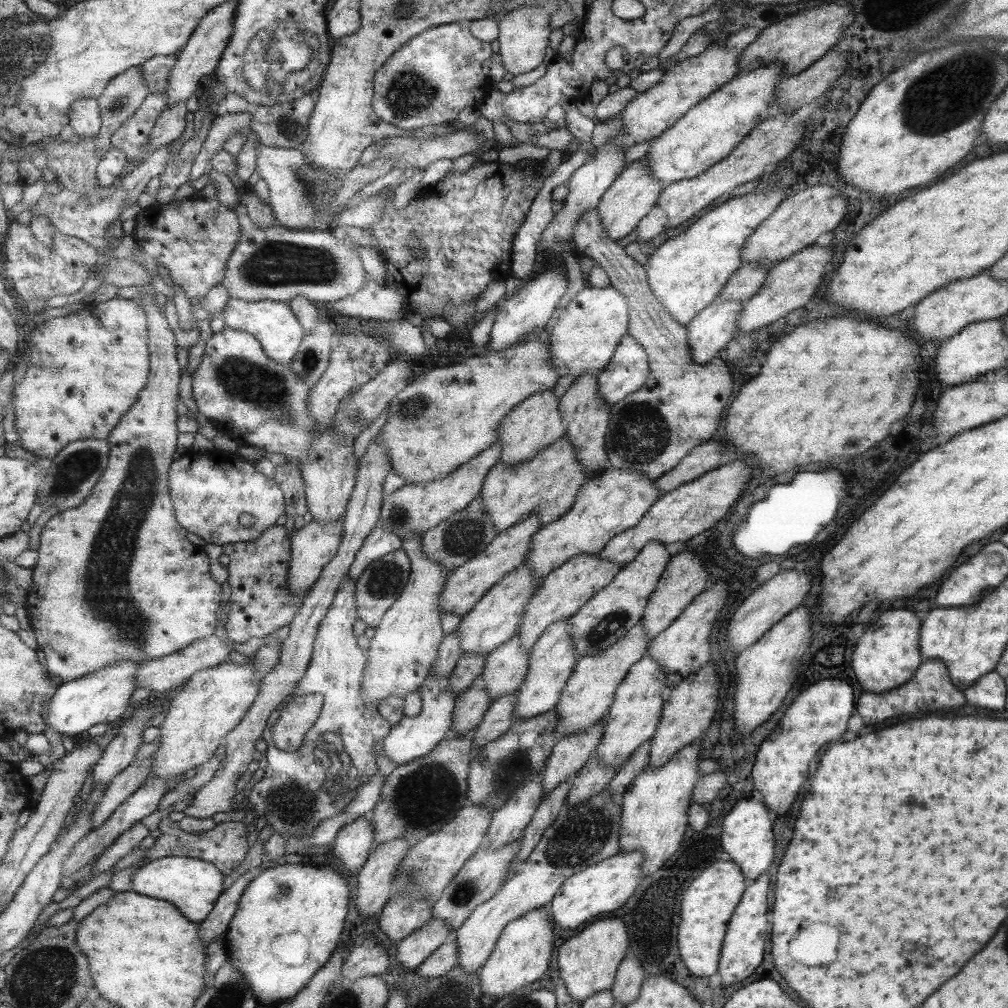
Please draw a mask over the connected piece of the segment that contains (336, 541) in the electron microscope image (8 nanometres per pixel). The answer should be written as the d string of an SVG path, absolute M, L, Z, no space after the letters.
M344 518L339 522L314 522L312 520L300 530L295 530L291 538L291 563L287 574L292 595L306 595L318 581L323 569L336 557L340 542L343 541Z

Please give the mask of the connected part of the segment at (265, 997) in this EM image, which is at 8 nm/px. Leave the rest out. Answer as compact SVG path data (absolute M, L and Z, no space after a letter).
M288 862L264 869L252 883L246 885L248 889L244 889L237 913L226 931L227 960L234 962L234 968L242 974L259 1006L272 1007L295 997L320 968L331 960L346 922L344 918L348 914L350 900L350 888L334 867L336 865L329 863L318 867L302 862Z

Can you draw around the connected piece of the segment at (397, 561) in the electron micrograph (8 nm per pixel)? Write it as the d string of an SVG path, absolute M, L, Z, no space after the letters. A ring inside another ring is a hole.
M402 549L394 550L390 554L374 560L357 579L355 594L359 606L359 618L370 628L376 629L384 614L393 606L394 602L409 584L411 561Z

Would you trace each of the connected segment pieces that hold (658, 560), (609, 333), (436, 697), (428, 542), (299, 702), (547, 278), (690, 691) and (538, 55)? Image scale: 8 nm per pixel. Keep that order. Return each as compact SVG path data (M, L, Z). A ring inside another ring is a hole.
M648 542L638 557L616 574L614 581L607 589L600 590L600 593L592 597L583 609L569 620L572 638L576 640L576 650L579 651L579 659L610 648L640 624L648 601L651 600L662 575L670 565L671 558L664 544Z
M612 284L606 288L584 287L562 309L558 323L549 332L550 356L556 370L564 376L599 375L615 357L624 336L630 334L630 304Z
M428 676L423 686L418 690L422 695L421 712L414 717L403 716L391 728L391 733L383 738L381 755L396 764L408 764L417 758L426 756L438 748L447 737L451 735L452 717L454 717L454 705L456 705L455 692L451 690L452 676L446 678L436 678Z
M476 498L464 510L452 514L452 517L434 526L423 534L423 554L434 563L446 567L448 572L456 571L466 565L472 558L481 553L495 540L499 531L494 523L488 520L487 507L484 498Z
M313 693L294 698L282 708L273 727L274 746L280 751L294 752L302 747L306 733L321 715L323 695Z
M560 268L548 270L540 274L538 278L534 275L534 280L528 278L520 289L511 297L506 298L498 311L492 331L490 331L490 341L487 344L487 351L504 351L513 348L514 345L523 341L532 332L542 332L546 329L546 324L550 322L554 310L559 306L560 299L566 294L566 275L560 272Z
M708 662L708 666L702 666L700 670L688 675L686 680L668 693L669 697L664 704L663 720L660 721L655 736L650 739L652 742L650 768L664 766L671 757L675 756L675 753L684 746L690 745L696 738L700 738L704 730L708 730L712 716L718 708L718 690L720 690L718 678L712 676L716 676L716 670L714 664Z
M523 6L520 10L512 11L500 18L499 37L500 56L505 73L513 74L514 77L538 68L544 62L546 48L548 48L548 36L550 36L550 16L546 8L538 6Z

